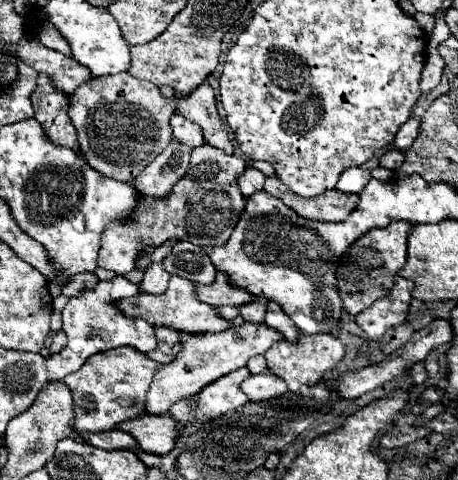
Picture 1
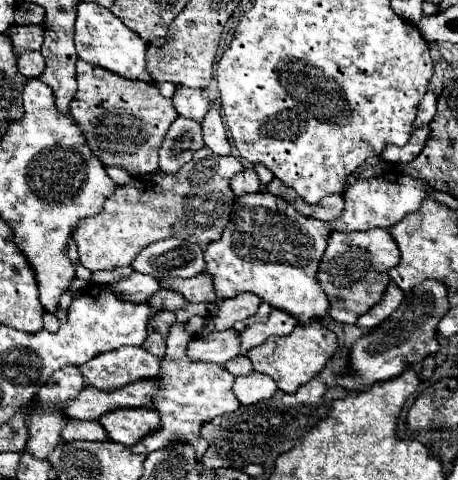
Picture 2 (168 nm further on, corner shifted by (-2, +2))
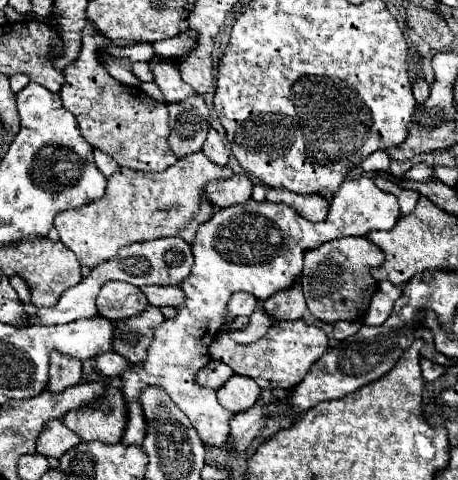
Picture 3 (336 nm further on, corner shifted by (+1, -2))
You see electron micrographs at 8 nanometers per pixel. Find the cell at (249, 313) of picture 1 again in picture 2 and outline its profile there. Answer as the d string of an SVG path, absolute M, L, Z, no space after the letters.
M238 294L234 298L220 302L218 316L214 318L216 330L228 330L236 322L244 322L246 318L256 314L258 306L260 306L260 298L254 294Z

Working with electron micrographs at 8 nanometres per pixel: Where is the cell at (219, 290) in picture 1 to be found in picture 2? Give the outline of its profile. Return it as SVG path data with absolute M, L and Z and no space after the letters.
M198 274L192 278L166 278L160 280L162 288L170 288L180 292L188 302L216 302L216 288L214 288L214 280L208 278L208 274Z

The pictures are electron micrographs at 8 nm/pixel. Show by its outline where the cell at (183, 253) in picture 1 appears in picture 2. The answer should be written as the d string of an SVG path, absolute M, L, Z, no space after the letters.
M166 238L144 248L132 262L132 268L160 280L172 276L192 278L206 270L206 262L198 244L180 238Z

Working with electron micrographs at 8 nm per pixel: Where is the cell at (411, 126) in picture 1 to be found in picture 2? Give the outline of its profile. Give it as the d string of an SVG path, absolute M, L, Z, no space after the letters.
M428 92L428 94L422 98L420 106L418 106L418 116L416 116L416 120L414 120L414 128L428 126L430 120L434 118L434 114L436 114L436 96L434 96L432 92Z

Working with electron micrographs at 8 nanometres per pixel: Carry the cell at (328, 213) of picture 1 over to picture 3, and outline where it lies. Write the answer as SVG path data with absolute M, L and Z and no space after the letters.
M269 188L267 190L267 200L269 202L283 202L287 206L293 206L303 218L307 218L311 222L325 220L327 212L329 212L329 202L323 196L319 196L319 194L301 196L301 194L295 194L295 192Z

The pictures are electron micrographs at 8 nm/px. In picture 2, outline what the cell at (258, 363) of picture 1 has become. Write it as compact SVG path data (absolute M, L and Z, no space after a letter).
M236 356L236 358L232 358L232 362L226 362L224 366L226 366L228 372L232 372L234 376L246 376L246 374L254 372L252 360L250 360L248 356Z

